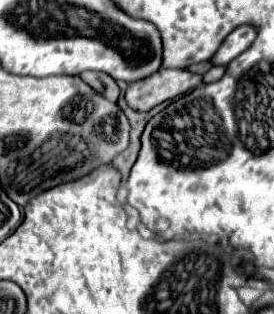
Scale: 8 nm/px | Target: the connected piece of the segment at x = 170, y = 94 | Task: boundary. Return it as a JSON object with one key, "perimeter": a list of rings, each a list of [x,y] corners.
{"perimeter":[[[161,70],[141,82],[133,82],[127,88],[127,104],[135,110],[151,110],[153,106],[183,96],[189,90],[203,84],[203,74],[189,70]]]}

